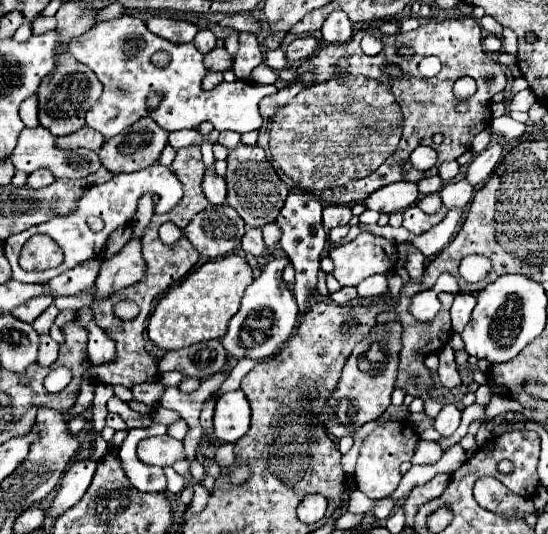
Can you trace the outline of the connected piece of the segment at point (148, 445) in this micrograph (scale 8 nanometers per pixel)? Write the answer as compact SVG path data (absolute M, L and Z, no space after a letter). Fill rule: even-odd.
M158 435L158 437L146 437L136 447L138 459L148 465L172 465L180 459L186 459L182 441L170 437L170 435Z

